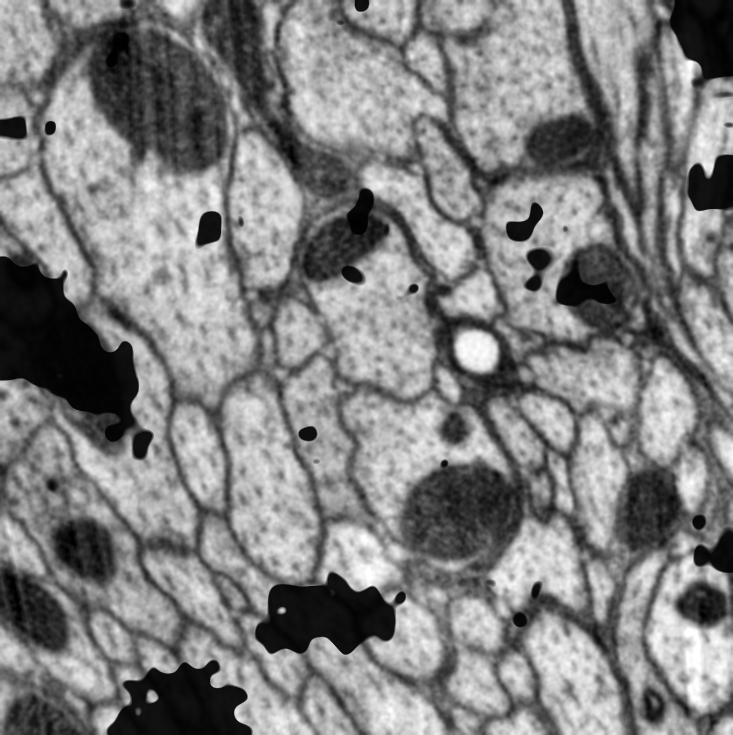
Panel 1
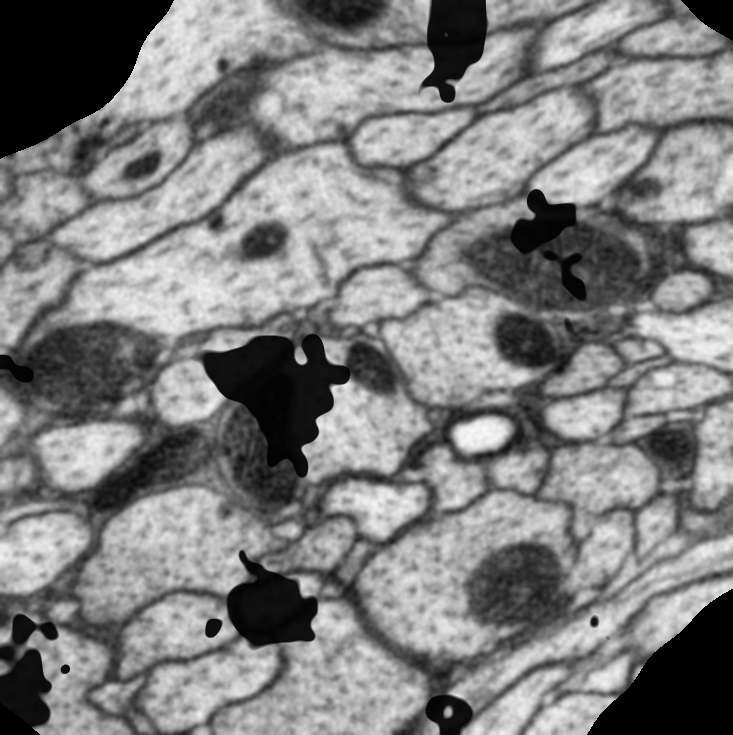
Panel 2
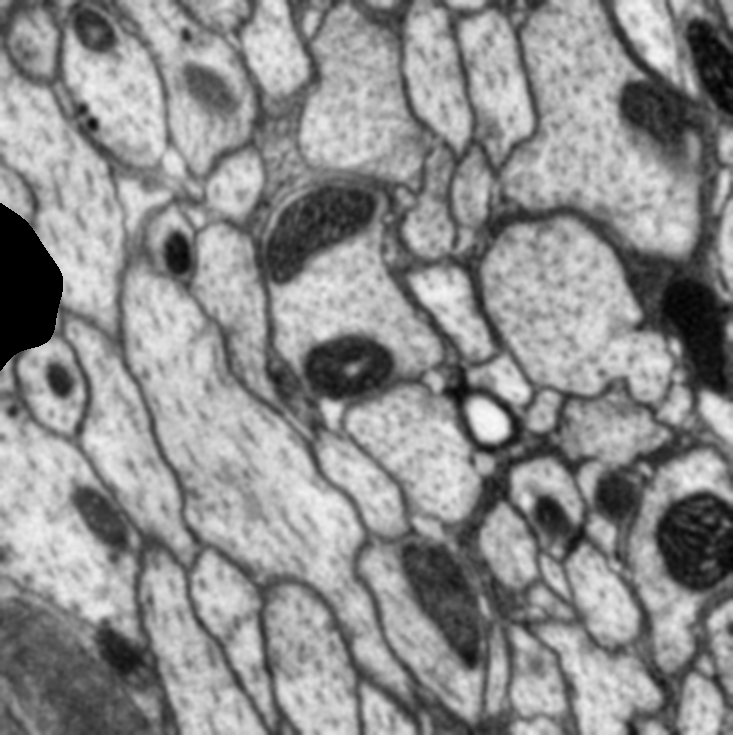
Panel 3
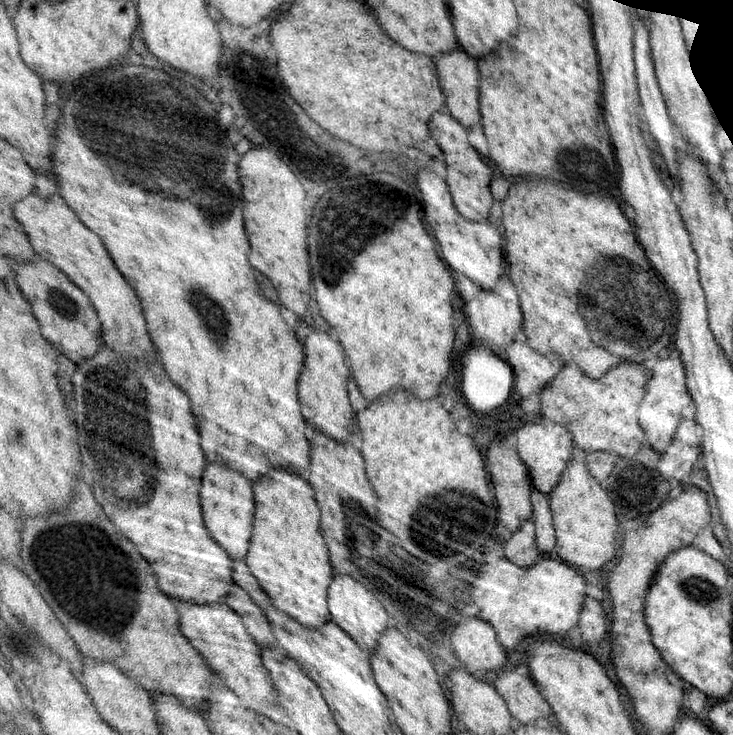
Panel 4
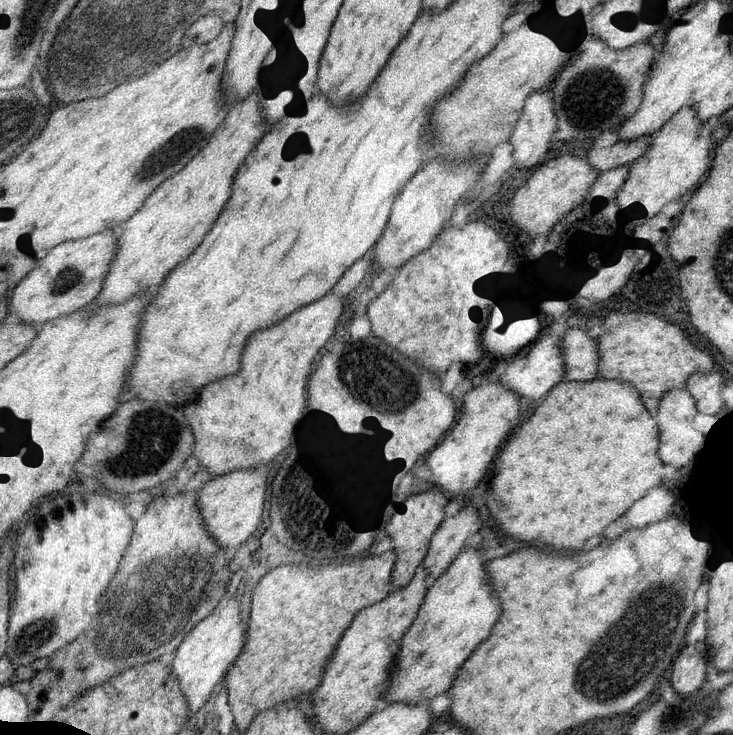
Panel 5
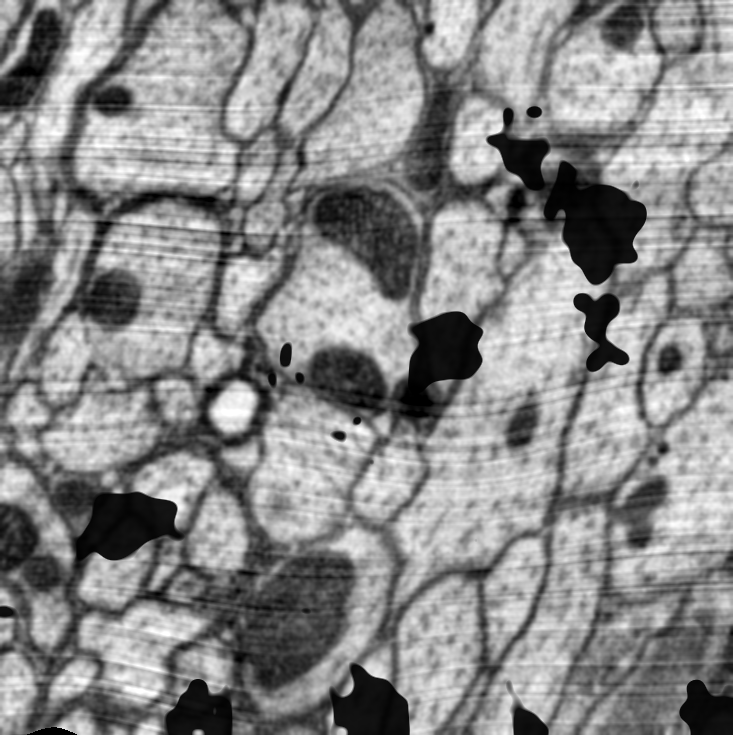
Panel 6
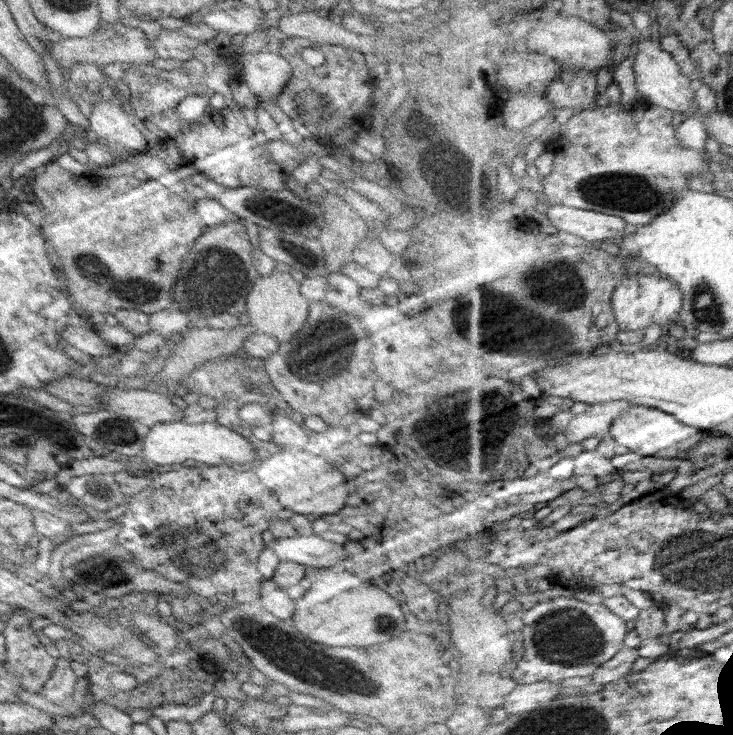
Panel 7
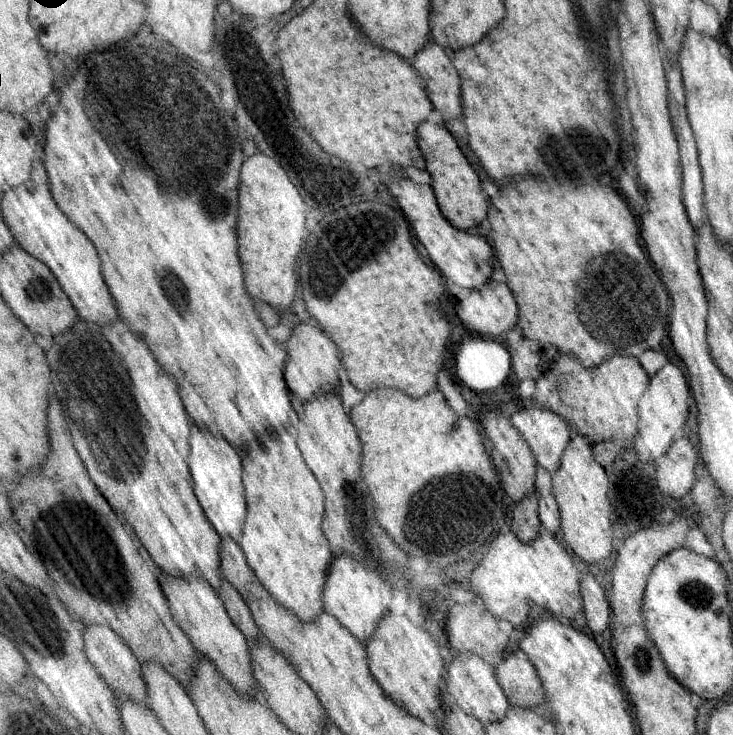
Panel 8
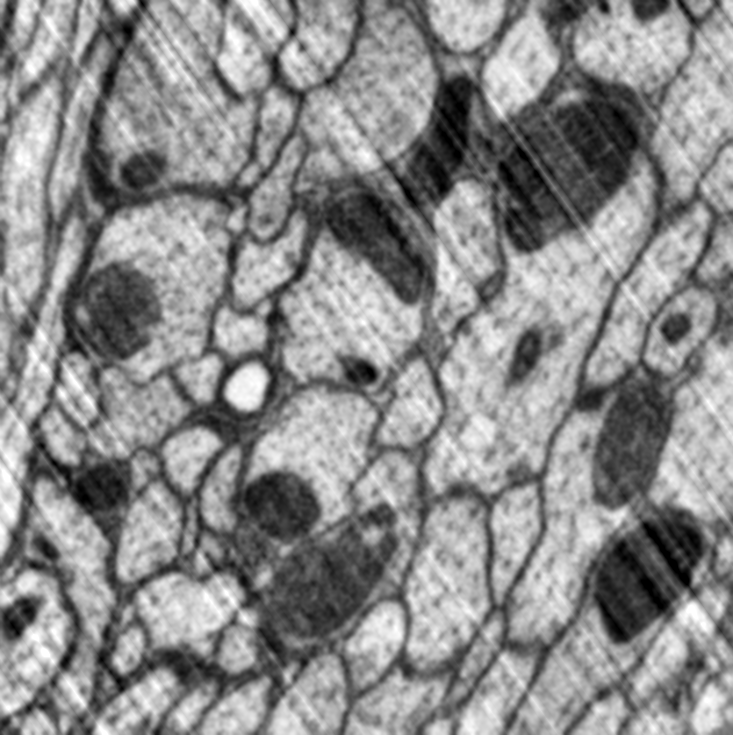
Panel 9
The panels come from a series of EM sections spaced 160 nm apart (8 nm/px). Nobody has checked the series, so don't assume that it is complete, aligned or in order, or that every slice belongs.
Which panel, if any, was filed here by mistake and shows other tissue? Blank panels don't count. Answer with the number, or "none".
7

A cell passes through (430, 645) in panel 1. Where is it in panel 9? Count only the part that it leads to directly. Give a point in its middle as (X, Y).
(306, 722)

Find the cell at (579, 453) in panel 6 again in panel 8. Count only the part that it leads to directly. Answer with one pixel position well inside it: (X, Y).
(39, 228)

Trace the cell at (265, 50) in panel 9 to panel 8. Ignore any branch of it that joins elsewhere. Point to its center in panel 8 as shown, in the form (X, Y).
(465, 2)

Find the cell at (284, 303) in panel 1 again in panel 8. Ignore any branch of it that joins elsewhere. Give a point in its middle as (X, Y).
(311, 368)

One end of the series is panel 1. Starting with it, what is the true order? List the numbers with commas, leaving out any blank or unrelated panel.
1, 8, 4, 9, 2, 6, 3, 5

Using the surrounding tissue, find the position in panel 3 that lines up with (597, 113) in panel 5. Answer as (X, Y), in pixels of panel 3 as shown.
(545, 656)

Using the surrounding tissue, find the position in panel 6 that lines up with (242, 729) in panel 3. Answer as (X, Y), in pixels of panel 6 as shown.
(495, 734)

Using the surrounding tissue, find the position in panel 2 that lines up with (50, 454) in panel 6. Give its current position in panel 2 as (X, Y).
(665, 488)

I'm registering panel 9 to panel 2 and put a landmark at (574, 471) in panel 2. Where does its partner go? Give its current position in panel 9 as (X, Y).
(153, 415)

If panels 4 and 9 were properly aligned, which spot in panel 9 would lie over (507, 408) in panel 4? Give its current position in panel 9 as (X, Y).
(226, 400)

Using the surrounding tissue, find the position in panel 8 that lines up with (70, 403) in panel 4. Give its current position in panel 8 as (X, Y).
(54, 396)

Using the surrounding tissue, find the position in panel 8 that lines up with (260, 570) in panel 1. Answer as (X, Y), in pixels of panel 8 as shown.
(264, 574)

